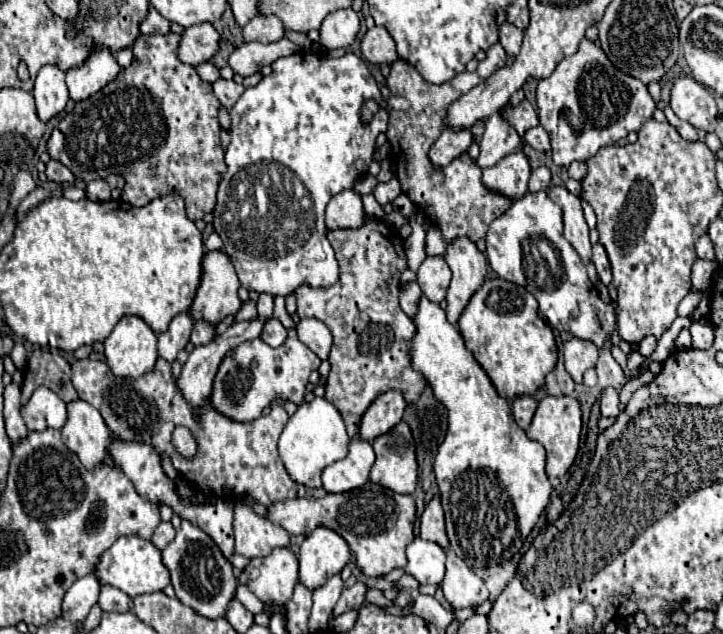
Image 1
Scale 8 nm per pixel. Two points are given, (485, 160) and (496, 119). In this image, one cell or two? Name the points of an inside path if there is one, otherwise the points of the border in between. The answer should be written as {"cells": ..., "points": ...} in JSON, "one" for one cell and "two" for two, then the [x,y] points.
{"cells":"one","points":[[494,140]]}

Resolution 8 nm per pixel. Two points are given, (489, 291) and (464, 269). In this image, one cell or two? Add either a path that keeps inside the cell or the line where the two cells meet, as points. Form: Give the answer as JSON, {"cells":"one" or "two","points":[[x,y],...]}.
{"cells":"two","points":[[456,326],[464,308],[466,308],[470,298],[472,298],[472,294],[488,278]]}

